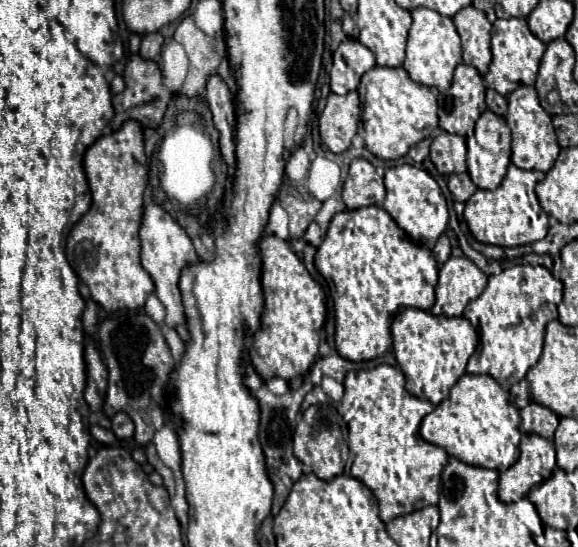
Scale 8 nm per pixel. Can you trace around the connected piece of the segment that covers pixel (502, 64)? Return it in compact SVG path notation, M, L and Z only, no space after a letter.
M496 19L492 27L492 63L484 79L504 97L520 85L534 85L544 49L546 45L528 29L526 19Z

